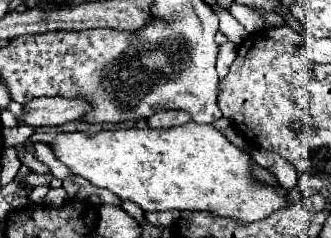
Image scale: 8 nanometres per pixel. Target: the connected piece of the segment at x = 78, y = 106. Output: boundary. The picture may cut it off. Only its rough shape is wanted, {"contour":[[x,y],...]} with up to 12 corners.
{"contour":[[35,98],[19,124],[61,126],[81,118],[83,98]]}

